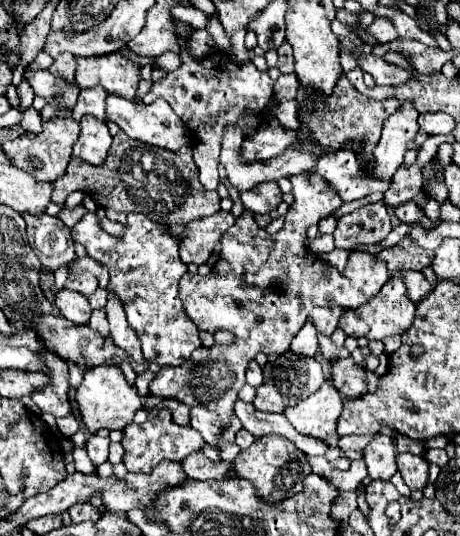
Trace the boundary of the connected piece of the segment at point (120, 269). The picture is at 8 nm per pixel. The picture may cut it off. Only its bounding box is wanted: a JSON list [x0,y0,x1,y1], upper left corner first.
[72,212,202,366]

